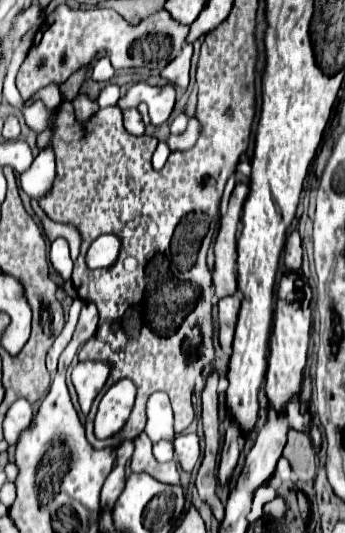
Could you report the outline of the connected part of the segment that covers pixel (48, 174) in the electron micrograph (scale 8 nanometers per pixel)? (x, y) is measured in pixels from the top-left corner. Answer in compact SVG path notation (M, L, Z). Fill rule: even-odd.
M50 149L40 151L34 163L24 173L20 173L20 187L36 201L50 191L52 181L54 181L54 153Z

